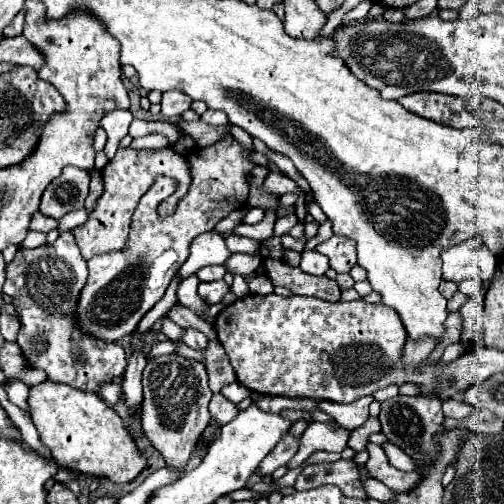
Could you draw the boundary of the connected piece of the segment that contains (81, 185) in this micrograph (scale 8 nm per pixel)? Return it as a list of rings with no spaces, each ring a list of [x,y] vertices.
[[[67,166],[63,172],[45,188],[41,196],[39,212],[61,220],[67,212],[83,208],[83,202],[89,194],[89,174],[87,170]]]

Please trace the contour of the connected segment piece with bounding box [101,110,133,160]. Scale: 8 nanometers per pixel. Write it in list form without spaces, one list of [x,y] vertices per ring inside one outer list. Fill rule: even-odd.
[[[115,110],[109,112],[109,118],[101,122],[101,128],[107,132],[107,144],[105,144],[104,152],[109,156],[109,160],[115,156],[121,138],[127,134],[127,128],[131,124],[133,116],[129,110]]]

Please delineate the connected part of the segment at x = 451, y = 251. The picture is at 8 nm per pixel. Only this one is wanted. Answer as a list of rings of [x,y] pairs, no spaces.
[[[465,240],[459,246],[445,248],[441,254],[443,280],[463,282],[469,278],[491,280],[497,268],[497,258],[477,240]]]

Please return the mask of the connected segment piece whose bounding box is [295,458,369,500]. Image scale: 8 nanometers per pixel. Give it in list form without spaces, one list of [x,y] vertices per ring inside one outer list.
[[[337,460],[337,462],[321,462],[307,464],[297,476],[295,490],[313,490],[323,484],[335,484],[347,498],[367,500],[369,494],[363,488],[359,468],[353,460]]]

